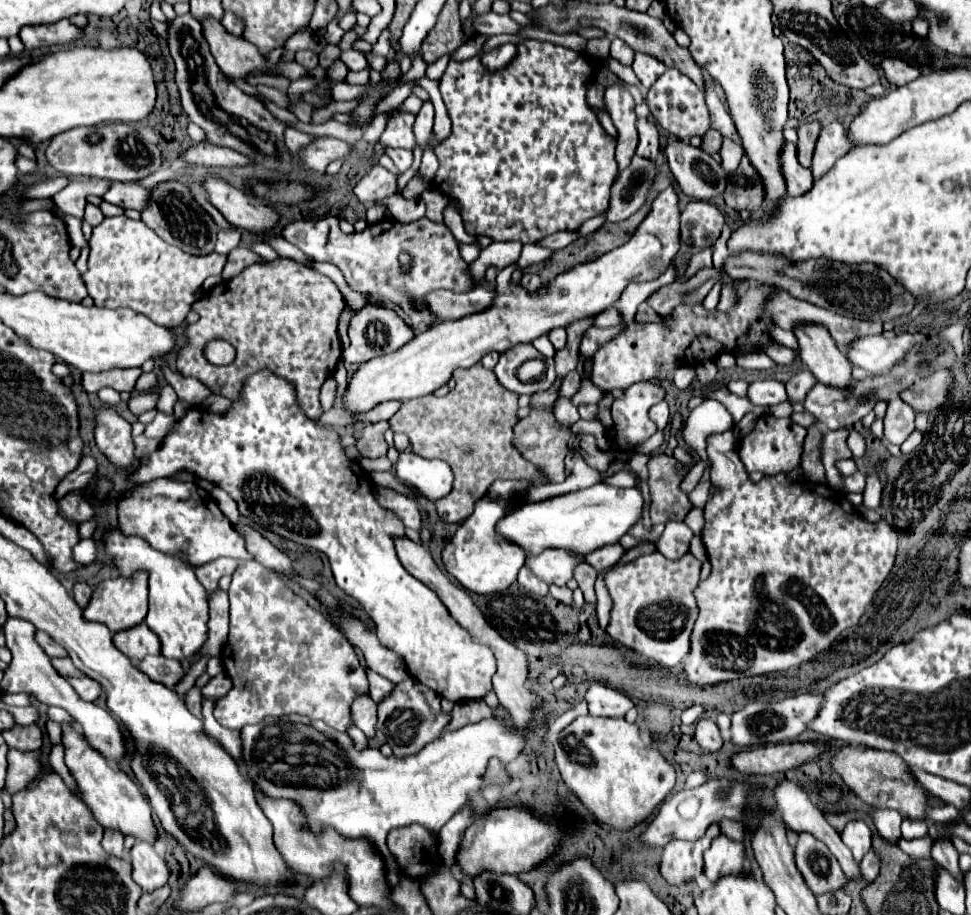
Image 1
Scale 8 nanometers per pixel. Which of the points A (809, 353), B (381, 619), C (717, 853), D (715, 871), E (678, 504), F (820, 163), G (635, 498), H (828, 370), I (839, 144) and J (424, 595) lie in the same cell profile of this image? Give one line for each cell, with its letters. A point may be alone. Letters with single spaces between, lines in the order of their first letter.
A H
B J
C D
E
F I
G

